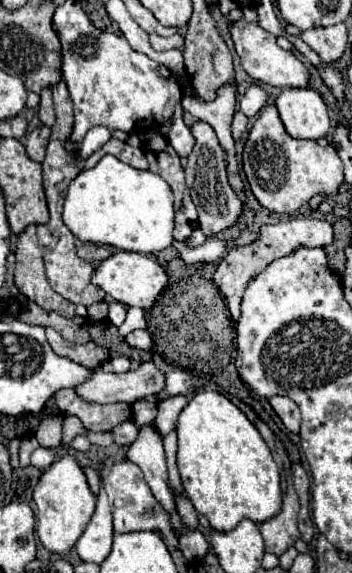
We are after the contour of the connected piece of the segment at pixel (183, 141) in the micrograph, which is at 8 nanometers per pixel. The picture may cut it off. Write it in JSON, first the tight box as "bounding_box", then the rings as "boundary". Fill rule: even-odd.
{"bounding_box":[167,107,195,155],"boundary":[[[177,107],[175,109],[175,115],[171,119],[171,125],[167,135],[168,142],[179,155],[189,155],[191,153],[191,147],[195,143],[189,127],[185,125],[183,121],[183,109]]]}

